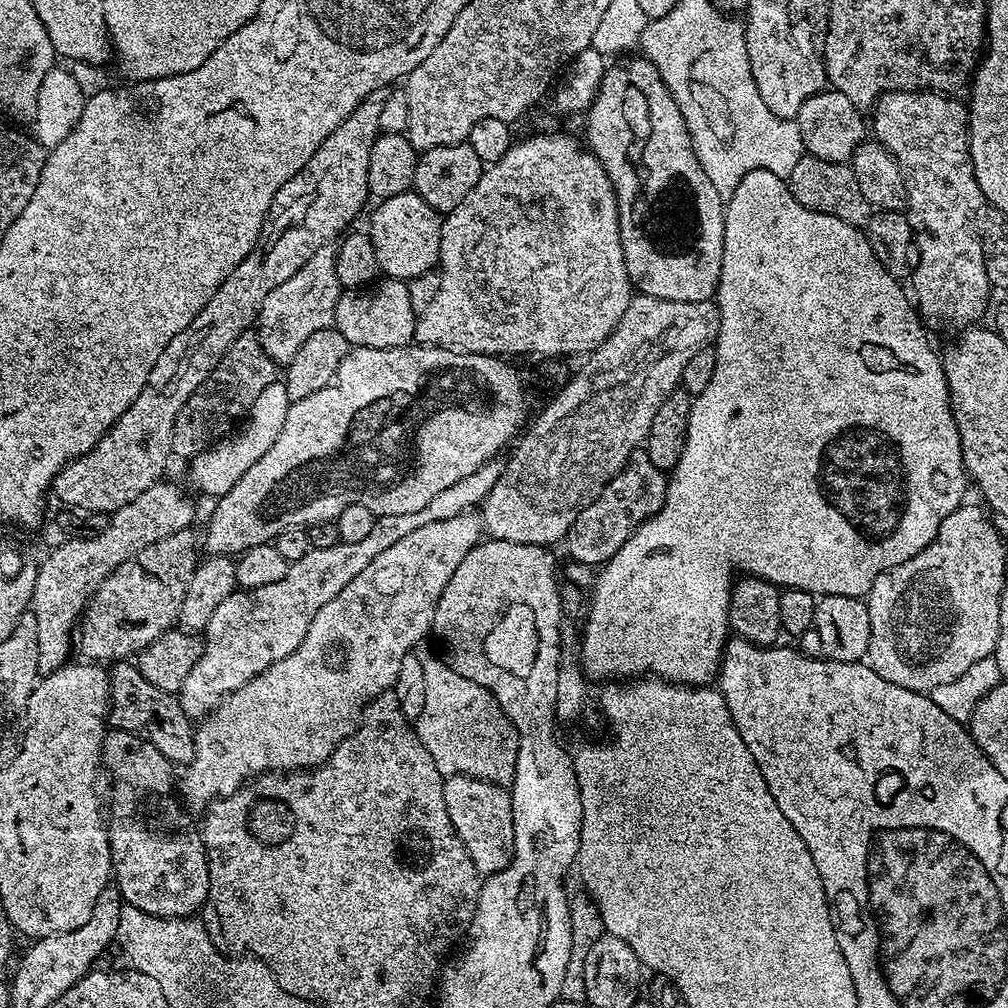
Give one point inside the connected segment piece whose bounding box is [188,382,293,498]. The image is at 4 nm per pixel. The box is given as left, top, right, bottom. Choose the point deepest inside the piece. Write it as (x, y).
(215, 471)

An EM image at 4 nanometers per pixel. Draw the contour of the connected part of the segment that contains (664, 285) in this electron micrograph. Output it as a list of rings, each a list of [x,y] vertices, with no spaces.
[[[639,58],[640,60],[624,60],[621,64],[616,64],[613,66],[605,67],[604,69],[604,77],[602,78],[602,82],[600,83],[600,89],[597,90],[595,98],[593,98],[592,102],[598,102],[598,98],[600,99],[600,114],[606,114],[608,118],[604,120],[604,116],[602,116],[602,124],[600,124],[600,128],[598,128],[598,134],[602,134],[602,136],[596,136],[596,138],[600,138],[600,144],[596,142],[594,146],[594,142],[586,142],[587,147],[597,156],[602,150],[602,148],[608,148],[608,152],[606,152],[606,156],[603,156],[600,161],[602,162],[602,166],[605,168],[608,164],[606,160],[618,160],[618,164],[622,162],[622,154],[626,152],[626,146],[628,146],[628,140],[630,140],[630,128],[628,128],[628,116],[630,116],[630,108],[632,108],[632,104],[630,102],[640,102],[638,106],[642,106],[644,108],[644,114],[652,114],[654,116],[654,122],[658,122],[658,116],[660,116],[660,130],[658,130],[658,134],[664,138],[664,142],[666,142],[666,156],[664,156],[664,164],[666,164],[666,186],[658,186],[660,190],[656,190],[656,192],[652,192],[652,198],[646,198],[646,202],[650,204],[650,208],[646,208],[646,204],[642,204],[638,210],[634,208],[634,210],[630,210],[630,212],[620,212],[620,237],[622,238],[622,250],[624,251],[624,260],[628,264],[628,276],[632,280],[633,289],[637,293],[653,296],[654,298],[666,298],[670,302],[706,302],[707,300],[712,300],[716,294],[716,287],[718,286],[718,282],[720,281],[720,275],[722,274],[722,250],[724,249],[724,209],[726,207],[726,202],[721,196],[718,194],[718,190],[714,190],[714,185],[710,182],[710,178],[706,178],[706,170],[702,170],[702,166],[698,162],[698,158],[696,157],[696,151],[692,148],[692,139],[690,138],[690,134],[688,133],[688,127],[686,126],[686,122],[684,121],[684,115],[682,114],[682,110],[677,106],[676,99],[672,97],[670,94],[670,90],[666,86],[666,82],[661,78],[660,71],[656,69],[655,65],[651,63],[647,58]]]

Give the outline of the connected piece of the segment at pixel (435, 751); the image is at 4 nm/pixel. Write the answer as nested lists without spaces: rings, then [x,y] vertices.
[[[420,656],[422,671],[426,673],[426,704],[414,722],[420,740],[430,750],[434,762],[445,774],[476,776],[494,784],[508,786],[516,774],[516,755],[520,736],[508,721],[500,703],[478,682],[462,678],[447,659]]]

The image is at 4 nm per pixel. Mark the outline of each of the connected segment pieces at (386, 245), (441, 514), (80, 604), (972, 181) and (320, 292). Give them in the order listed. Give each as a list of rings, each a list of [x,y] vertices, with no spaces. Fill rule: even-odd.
[[[414,190],[394,194],[375,206],[370,235],[376,251],[376,263],[385,277],[406,282],[439,265],[441,213],[434,211]]]
[[[496,462],[478,466],[474,474],[466,474],[462,482],[454,482],[454,486],[446,486],[442,494],[434,494],[422,510],[414,510],[410,514],[386,514],[377,516],[374,530],[362,542],[338,543],[327,550],[312,548],[302,558],[291,561],[286,578],[278,582],[270,582],[266,586],[237,590],[230,593],[214,614],[210,614],[210,622],[202,629],[202,647],[198,662],[182,682],[178,699],[182,710],[189,718],[200,718],[207,715],[219,705],[225,696],[241,688],[250,678],[268,668],[274,662],[286,658],[298,648],[306,630],[310,630],[310,622],[314,622],[314,614],[330,602],[344,589],[382,550],[394,546],[398,538],[406,538],[406,534],[427,526],[430,522],[442,522],[446,518],[461,516],[462,513],[481,505],[494,490],[494,482],[498,482],[502,468]]]
[[[161,482],[150,486],[146,494],[138,494],[134,502],[126,502],[118,511],[111,513],[108,525],[101,530],[97,536],[84,536],[81,540],[70,538],[65,545],[58,546],[57,549],[49,551],[44,560],[44,565],[37,567],[36,581],[34,582],[33,596],[30,611],[36,619],[36,641],[38,650],[36,651],[36,670],[41,677],[48,676],[52,672],[57,672],[59,668],[65,667],[69,663],[68,651],[74,648],[74,629],[79,625],[80,617],[84,615],[84,610],[88,606],[88,601],[93,594],[102,586],[102,582],[122,562],[134,558],[146,546],[174,534],[178,530],[189,527],[192,520],[192,504],[188,500],[183,500],[176,493],[176,488],[167,482]]]
[[[885,92],[877,100],[874,109],[875,139],[884,145],[888,153],[895,156],[906,182],[906,215],[920,251],[918,266],[910,277],[911,291],[914,293],[914,304],[920,319],[932,330],[939,324],[975,325],[979,321],[976,319],[983,314],[984,307],[988,304],[988,292],[990,293],[980,233],[976,231],[974,223],[978,210],[986,201],[974,174],[974,162],[968,145],[970,112],[956,100],[959,99],[938,92]]]
[[[331,247],[318,250],[314,258],[298,270],[298,274],[290,274],[286,282],[274,286],[266,294],[260,307],[260,314],[255,322],[255,334],[262,344],[262,350],[270,354],[270,358],[278,366],[287,366],[294,354],[314,334],[314,330],[331,328],[336,323],[336,307],[342,291],[342,285],[336,273],[336,253]]]

